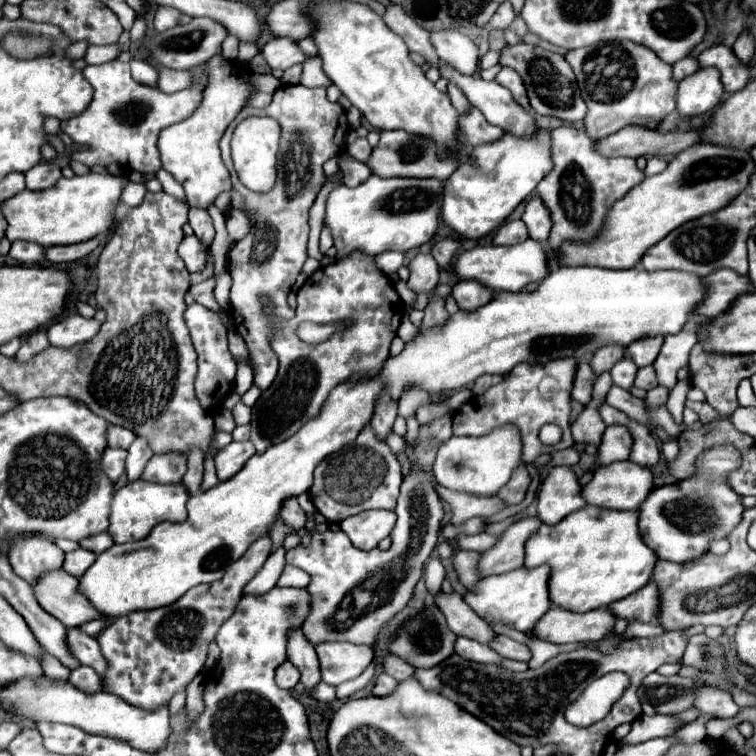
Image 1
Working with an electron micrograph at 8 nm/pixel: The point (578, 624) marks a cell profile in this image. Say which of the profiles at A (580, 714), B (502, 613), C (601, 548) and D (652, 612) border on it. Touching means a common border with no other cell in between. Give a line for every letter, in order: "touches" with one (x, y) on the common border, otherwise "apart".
A: apart
B: touches (541, 617)
C: touches (578, 611)
D: touches (612, 613)

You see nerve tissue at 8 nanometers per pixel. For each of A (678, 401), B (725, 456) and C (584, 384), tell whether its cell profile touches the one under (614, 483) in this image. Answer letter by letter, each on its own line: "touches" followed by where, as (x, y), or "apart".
A: apart
B: touches (645, 499)
C: apart

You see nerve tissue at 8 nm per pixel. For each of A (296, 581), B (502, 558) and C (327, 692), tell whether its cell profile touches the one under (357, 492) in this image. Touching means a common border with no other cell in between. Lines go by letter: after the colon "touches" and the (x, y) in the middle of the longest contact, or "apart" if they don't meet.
A: apart
B: apart
C: apart

